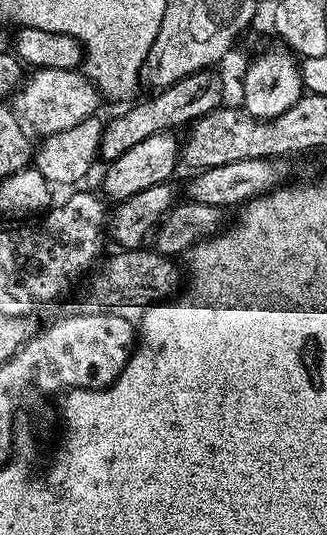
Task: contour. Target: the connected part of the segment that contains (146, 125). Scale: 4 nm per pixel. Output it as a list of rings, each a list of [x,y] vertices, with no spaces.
[[[212,68],[199,70],[197,73],[189,74],[183,79],[179,79],[174,85],[162,88],[156,92],[155,97],[151,98],[149,102],[138,100],[137,106],[134,109],[129,109],[126,113],[121,113],[118,117],[113,117],[107,121],[105,130],[101,136],[101,152],[99,154],[102,162],[108,163],[119,159],[119,155],[123,155],[127,151],[131,151],[131,147],[135,147],[135,143],[143,143],[143,139],[151,139],[151,135],[165,134],[170,131],[177,131],[177,128],[188,127],[197,121],[203,115],[207,115],[211,111],[222,108],[223,101],[221,96],[224,95],[225,89],[221,86],[221,77],[215,73]]]

